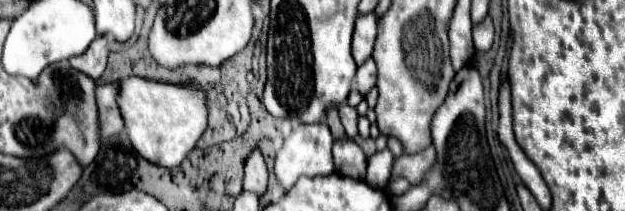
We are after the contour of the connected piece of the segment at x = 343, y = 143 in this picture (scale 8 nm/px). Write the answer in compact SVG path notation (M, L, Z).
M348 137L336 139L334 147L332 147L332 155L334 155L336 173L348 175L348 177L354 177L354 179L364 179L366 155L356 141L352 141Z

